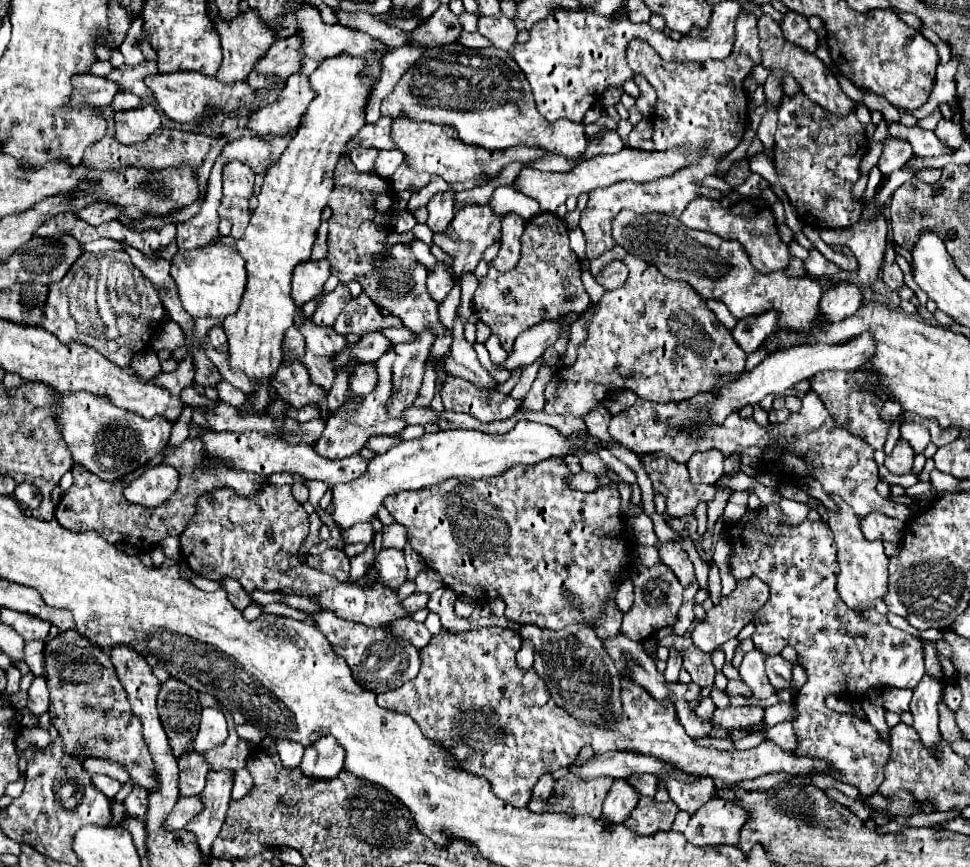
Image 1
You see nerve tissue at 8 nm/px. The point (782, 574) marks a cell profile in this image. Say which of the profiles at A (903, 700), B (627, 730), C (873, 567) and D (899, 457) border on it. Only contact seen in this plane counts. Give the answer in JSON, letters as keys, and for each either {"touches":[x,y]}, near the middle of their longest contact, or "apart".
{"A":{"touches":[896,687]},"B":{"touches":[814,759]},"C":{"touches":[837,575]},"D":"apart"}

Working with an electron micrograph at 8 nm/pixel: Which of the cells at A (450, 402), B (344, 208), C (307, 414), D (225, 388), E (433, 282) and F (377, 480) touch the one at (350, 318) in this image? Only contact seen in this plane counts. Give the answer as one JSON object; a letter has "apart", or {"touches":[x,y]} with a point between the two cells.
{"A":"apart","B":{"touches":[398,317]},"C":"apart","D":"apart","E":"apart","F":"apart"}

